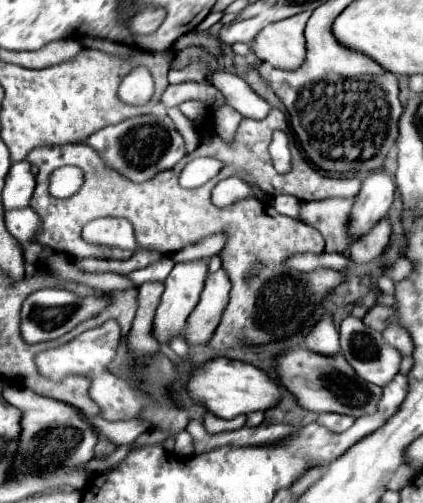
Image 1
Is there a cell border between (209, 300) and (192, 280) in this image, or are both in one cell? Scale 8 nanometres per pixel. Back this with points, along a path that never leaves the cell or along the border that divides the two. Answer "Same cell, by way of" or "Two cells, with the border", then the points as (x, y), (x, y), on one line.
Two cells, with the border (182, 334), (190, 313), (199, 303), (199, 298), (204, 290), (208, 275)

